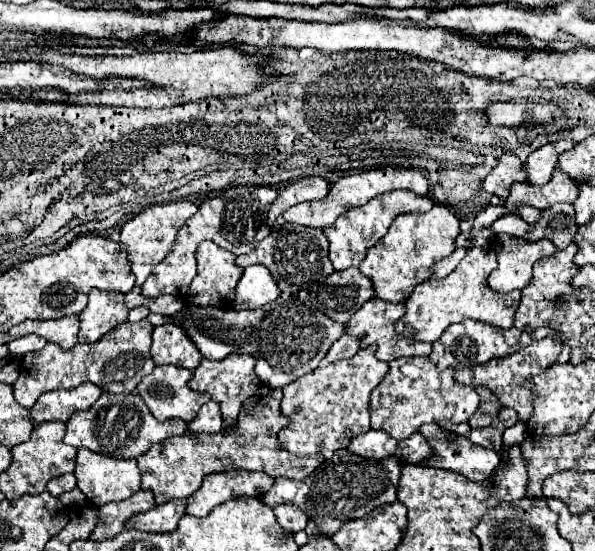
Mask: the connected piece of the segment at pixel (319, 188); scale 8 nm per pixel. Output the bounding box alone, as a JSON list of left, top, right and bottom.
[266,176,330,226]

